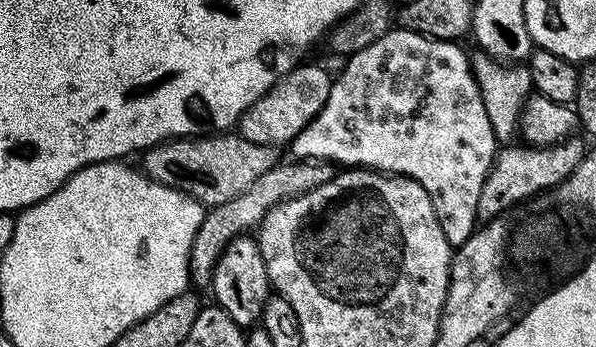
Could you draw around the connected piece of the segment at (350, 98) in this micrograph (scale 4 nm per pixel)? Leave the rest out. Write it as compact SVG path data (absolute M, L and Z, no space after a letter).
M391 30L388 34L384 34L384 38L376 38L372 46L364 46L364 50L352 54L343 63L346 65L343 66L342 73L333 77L328 102L324 102L320 114L312 118L312 122L308 122L308 126L304 126L304 130L300 130L300 134L296 134L296 138L290 141L288 151L291 153L289 155L303 162L329 162L331 165L342 164L338 166L346 168L373 168L375 172L407 176L410 180L418 182L430 195L430 201L436 210L436 218L440 222L440 230L444 230L444 238L448 238L450 245L457 246L468 242L468 238L479 223L480 190L484 186L490 167L494 165L494 158L500 145L492 134L492 125L488 122L488 110L484 110L484 98L480 98L474 71L470 68L470 56L468 52L458 47L462 46L448 40L432 40L428 36L422 36L419 32L405 30Z

